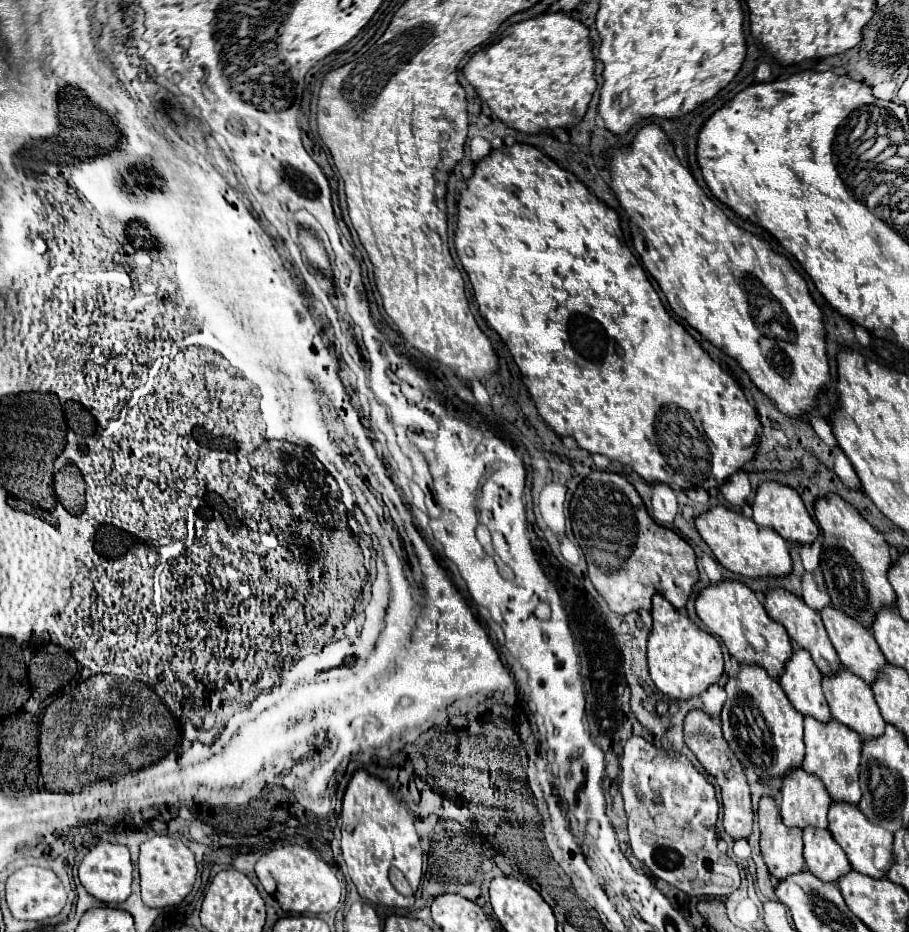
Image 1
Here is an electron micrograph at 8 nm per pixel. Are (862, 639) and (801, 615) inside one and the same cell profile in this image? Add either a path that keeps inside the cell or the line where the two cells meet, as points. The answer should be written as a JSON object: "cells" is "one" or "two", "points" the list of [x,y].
{"cells":"two","points":[[820,612],[829,639],[831,640],[831,643],[833,644],[833,647],[835,648],[837,655],[839,656],[842,666]]}

